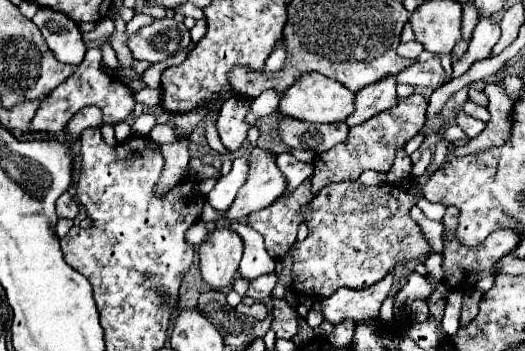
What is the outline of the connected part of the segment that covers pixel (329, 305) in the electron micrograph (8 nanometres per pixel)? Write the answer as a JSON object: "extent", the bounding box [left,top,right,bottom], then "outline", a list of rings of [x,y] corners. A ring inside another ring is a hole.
{"extent":[313,273,393,323],"outline":[[[389,273],[383,281],[367,287],[367,289],[347,289],[341,287],[327,299],[315,299],[313,311],[319,311],[327,323],[341,323],[351,319],[355,323],[377,319],[379,307],[389,295],[393,285],[393,273]]]}

